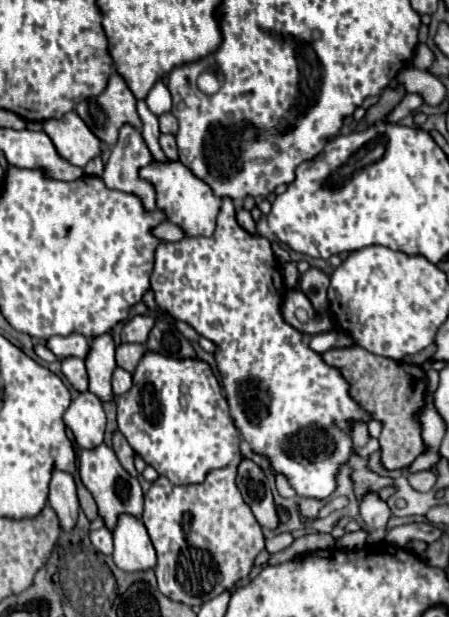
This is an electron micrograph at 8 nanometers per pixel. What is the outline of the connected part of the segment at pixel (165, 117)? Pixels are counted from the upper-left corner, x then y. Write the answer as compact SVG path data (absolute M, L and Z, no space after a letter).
M166 112L166 114L162 114L158 120L160 120L160 132L174 134L174 132L178 130L178 120L174 118L174 114L172 114L172 112Z

